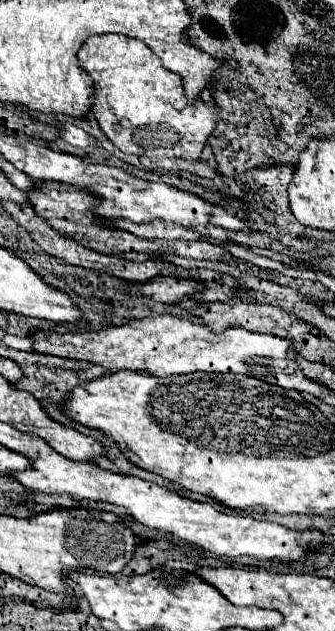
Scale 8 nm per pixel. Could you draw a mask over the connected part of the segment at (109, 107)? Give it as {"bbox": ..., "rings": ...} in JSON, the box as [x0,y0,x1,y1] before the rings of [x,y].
{"bbox":[78,33,220,159],"rings":[[[104,33],[90,37],[78,53],[80,67],[92,77],[94,81],[94,117],[100,123],[100,129],[108,135],[108,139],[124,153],[132,155],[148,155],[148,157],[184,157],[184,159],[198,159],[202,147],[206,145],[210,133],[214,131],[216,123],[220,121],[220,107],[214,101],[196,99],[196,103],[188,103],[186,93],[182,89],[182,77],[168,71],[162,61],[138,39]]]}

